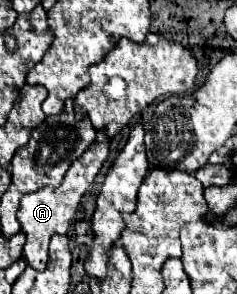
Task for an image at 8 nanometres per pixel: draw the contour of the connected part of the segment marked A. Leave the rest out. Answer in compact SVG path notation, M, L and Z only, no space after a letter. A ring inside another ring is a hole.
M97 131L97 137L95 137L93 145L89 145L89 149L85 149L85 153L77 161L73 161L73 165L69 167L69 173L65 173L65 179L63 179L63 183L59 187L55 187L55 189L45 187L45 189L41 189L37 193L21 197L21 207L19 207L17 219L21 223L21 231L27 237L25 247L23 247L23 259L27 261L29 267L33 267L37 271L43 271L47 267L49 239L55 233L65 235L69 231L69 225L71 225L71 221L73 221L73 217L77 213L79 201L85 195L87 187L93 183L99 169L103 167L107 155L109 155L109 141L107 141L103 131Z

